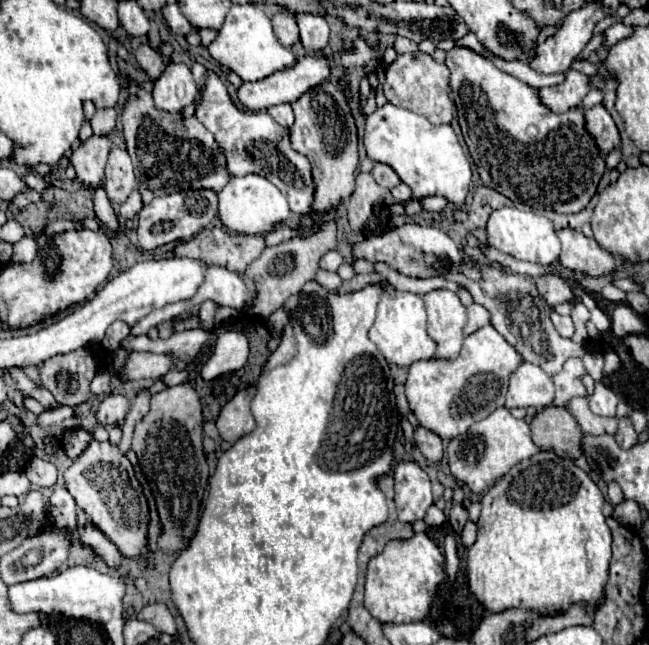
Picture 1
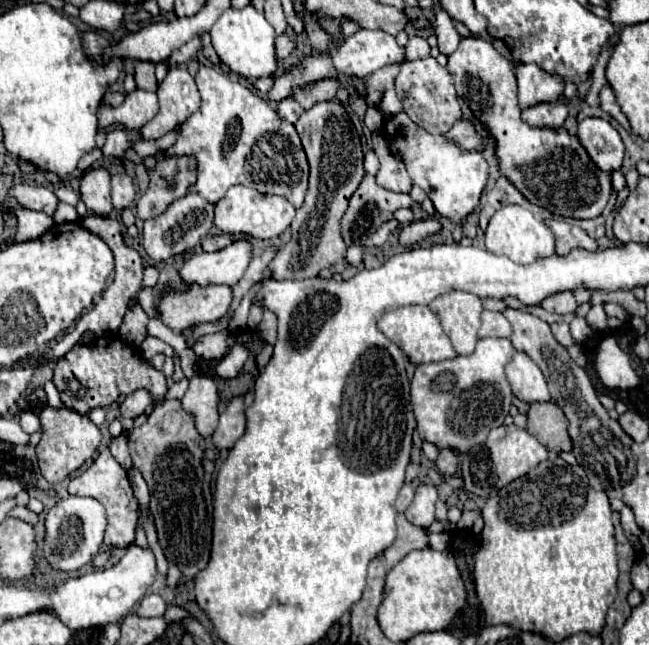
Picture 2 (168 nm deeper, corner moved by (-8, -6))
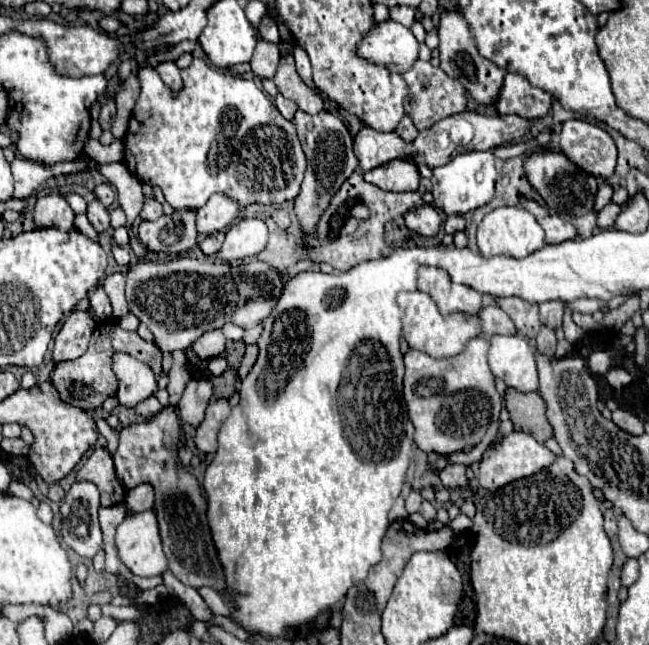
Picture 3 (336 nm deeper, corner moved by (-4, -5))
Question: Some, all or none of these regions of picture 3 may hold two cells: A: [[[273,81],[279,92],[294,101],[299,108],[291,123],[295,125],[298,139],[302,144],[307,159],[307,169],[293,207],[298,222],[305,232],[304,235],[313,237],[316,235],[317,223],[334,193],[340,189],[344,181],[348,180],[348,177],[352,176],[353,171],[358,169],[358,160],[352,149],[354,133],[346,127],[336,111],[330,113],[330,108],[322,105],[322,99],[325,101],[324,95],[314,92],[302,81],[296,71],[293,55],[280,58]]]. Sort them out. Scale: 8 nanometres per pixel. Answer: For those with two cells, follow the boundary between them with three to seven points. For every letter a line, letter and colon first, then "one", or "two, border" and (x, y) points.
A: two, border (326, 108), (314, 114), (299, 110)

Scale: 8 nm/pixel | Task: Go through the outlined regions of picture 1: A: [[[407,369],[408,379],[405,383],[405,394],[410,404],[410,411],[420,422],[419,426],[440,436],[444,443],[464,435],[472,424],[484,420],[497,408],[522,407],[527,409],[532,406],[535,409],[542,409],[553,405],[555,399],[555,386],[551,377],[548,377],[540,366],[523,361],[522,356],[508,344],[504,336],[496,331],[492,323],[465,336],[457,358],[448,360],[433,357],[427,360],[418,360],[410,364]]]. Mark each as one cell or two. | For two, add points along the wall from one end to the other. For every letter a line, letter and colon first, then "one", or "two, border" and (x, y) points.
A: two, border (522, 360), (509, 374), (508, 386), (504, 396), (505, 406)

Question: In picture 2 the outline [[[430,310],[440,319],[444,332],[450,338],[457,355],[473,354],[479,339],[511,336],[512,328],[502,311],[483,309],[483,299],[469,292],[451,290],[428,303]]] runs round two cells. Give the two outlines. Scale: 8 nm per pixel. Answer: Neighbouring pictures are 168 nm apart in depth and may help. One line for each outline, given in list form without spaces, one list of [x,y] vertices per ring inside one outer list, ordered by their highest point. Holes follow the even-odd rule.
[[[451,290],[428,303],[440,319],[457,355],[473,354],[478,343],[483,299],[469,292]]]
[[[483,309],[483,312],[481,312],[481,325],[478,329],[479,339],[486,337],[509,338],[511,332],[511,324],[502,314],[502,311]]]

